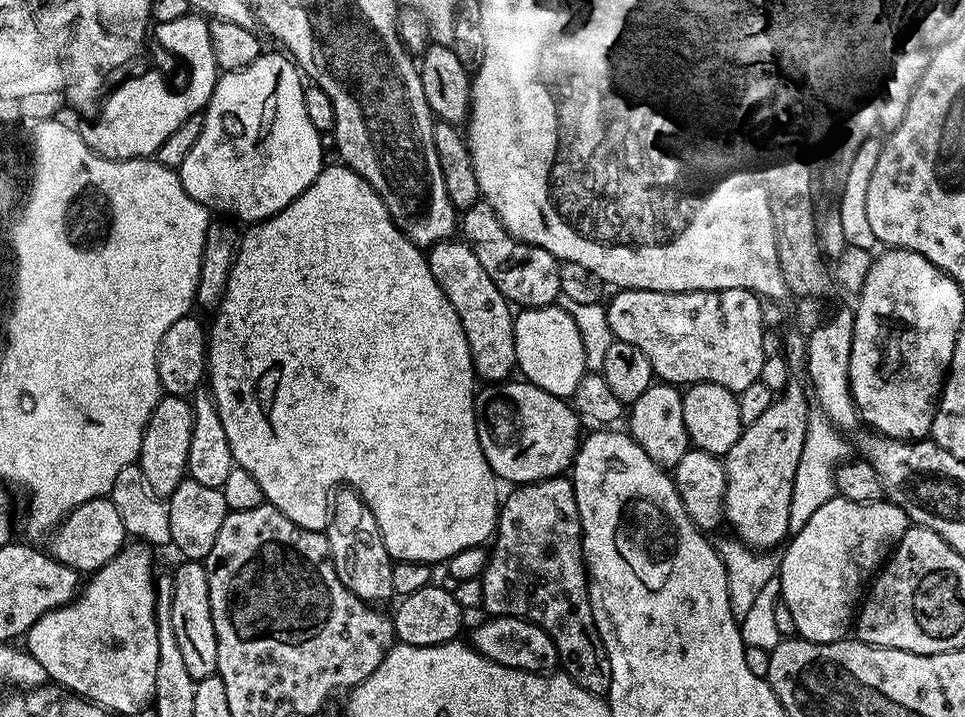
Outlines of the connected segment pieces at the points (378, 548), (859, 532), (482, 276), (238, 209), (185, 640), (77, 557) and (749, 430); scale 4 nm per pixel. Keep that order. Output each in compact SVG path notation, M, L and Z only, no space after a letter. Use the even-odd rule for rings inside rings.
M344 486L331 497L326 535L328 554L332 558L332 565L336 567L342 586L346 586L348 591L353 592L359 600L380 602L376 600L393 599L392 566L394 561L388 555L374 514L368 509L359 492Z
M833 498L826 506L818 506L801 524L804 525L796 537L794 532L787 541L784 557L781 555L778 560L780 598L783 607L788 607L799 639L815 644L838 642L849 635L861 593L888 559L910 521L887 498L870 502Z
M449 238L442 243L433 244L426 254L428 265L435 281L443 286L444 293L462 322L477 377L485 383L501 383L509 379L516 368L514 312L511 303L480 265L471 246L465 241L455 240Z
M265 51L254 58L250 66L223 73L217 79L212 97L208 99L202 112L204 124L200 136L179 166L180 181L186 194L205 204L213 213L223 214L237 221L269 220L274 214L290 206L290 202L294 202L298 194L305 192L314 178L318 178L320 169L325 167L324 148L320 145L322 133L306 115L306 84L302 73L283 51L280 52Z
M184 560L177 566L172 577L172 609L170 618L174 626L174 638L178 640L178 650L182 653L183 664L186 666L190 678L201 680L207 676L216 675L218 662L218 638L214 634L214 618L210 610L210 582L203 563L198 560Z
M93 498L72 509L51 533L50 555L59 563L72 567L80 574L91 574L117 555L126 543L123 520L108 498Z
M796 374L789 375L788 384L773 399L770 410L758 422L747 425L738 442L723 457L728 479L724 520L733 528L735 539L757 550L772 550L775 544L783 545L789 535L788 523L794 520L790 514L794 470L798 470L798 458L802 458L810 407L809 389L801 377L800 380Z

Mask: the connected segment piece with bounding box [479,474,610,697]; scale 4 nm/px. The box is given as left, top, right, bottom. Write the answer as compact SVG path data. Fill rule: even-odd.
M561 474L552 476L549 480L536 480L533 484L521 484L513 487L511 491L512 493L510 493L505 500L503 497L502 503L499 505L494 539L491 541L490 551L486 556L484 570L479 575L482 586L482 598L484 600L482 605L483 611L486 610L485 613L487 613L488 616L517 616L523 620L534 622L539 628L546 630L546 634L550 634L550 638L556 647L558 664L562 669L563 675L570 677L574 682L578 682L578 686L582 686L590 694L603 697L610 686L610 658L606 654L604 643L598 634L598 626L594 622L594 614L590 610L588 571L584 568L584 547L580 541L580 515L578 514L578 506L574 498L572 481L567 475Z

